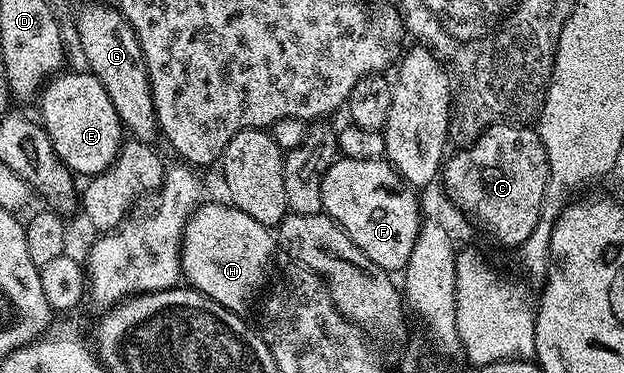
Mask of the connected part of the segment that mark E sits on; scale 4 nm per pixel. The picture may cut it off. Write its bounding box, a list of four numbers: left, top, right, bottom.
[39,71,123,179]

